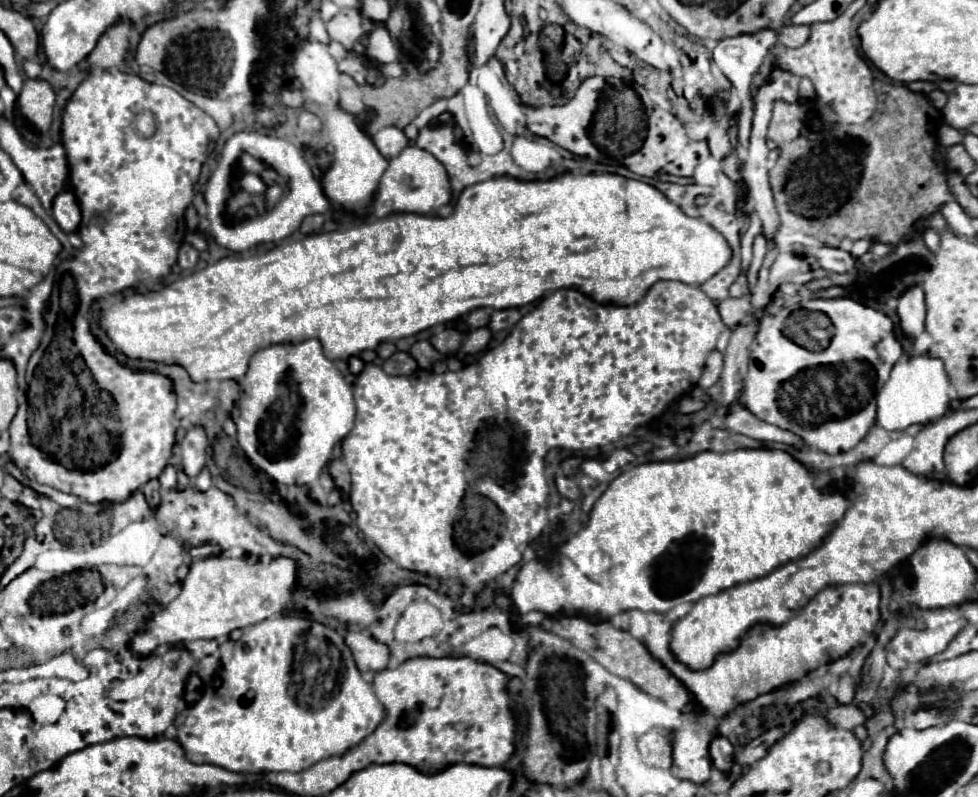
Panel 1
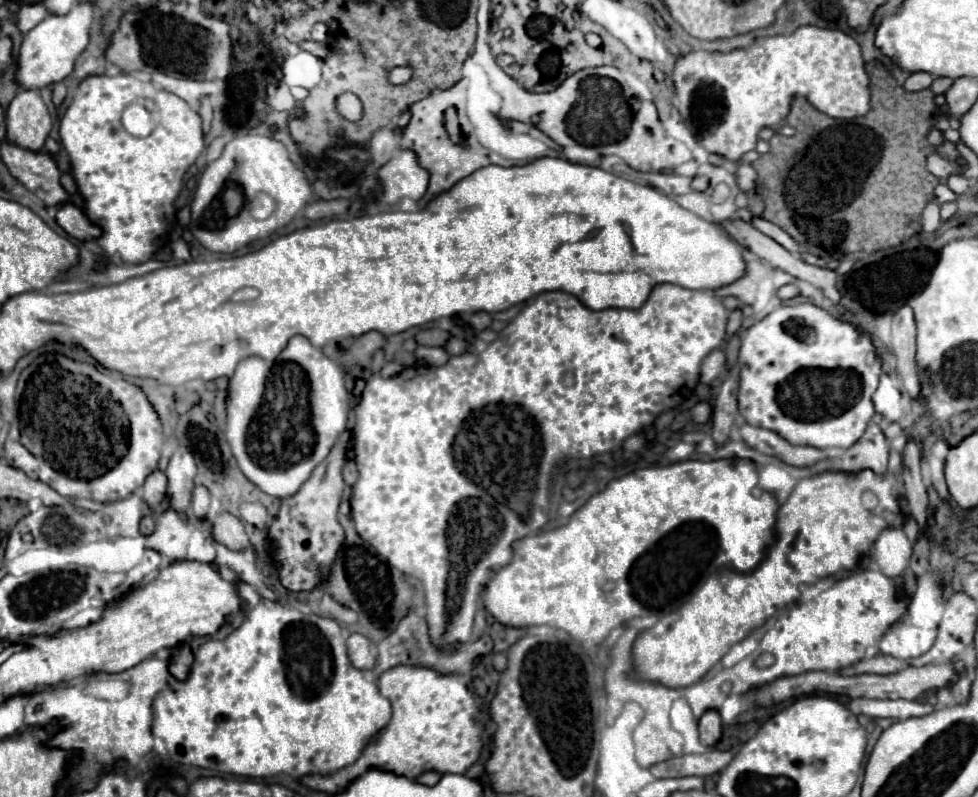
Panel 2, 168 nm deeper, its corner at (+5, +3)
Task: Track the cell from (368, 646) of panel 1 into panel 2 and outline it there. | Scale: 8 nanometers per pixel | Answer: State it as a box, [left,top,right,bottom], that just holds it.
[347,634,375,670]

